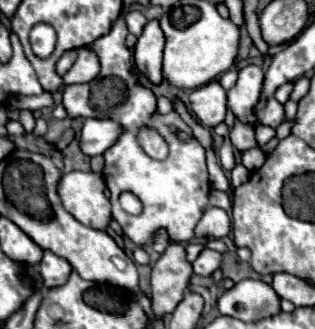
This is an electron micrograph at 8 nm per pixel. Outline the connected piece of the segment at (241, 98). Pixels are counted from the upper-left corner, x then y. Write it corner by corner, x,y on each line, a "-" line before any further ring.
250,64
238,72
238,82
228,92
228,106
232,108
236,118
240,118
242,122
256,124
254,106
260,100
262,82
264,82
264,72
260,66

